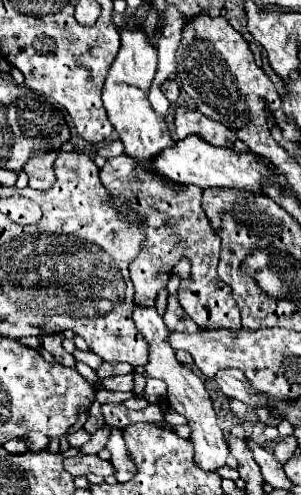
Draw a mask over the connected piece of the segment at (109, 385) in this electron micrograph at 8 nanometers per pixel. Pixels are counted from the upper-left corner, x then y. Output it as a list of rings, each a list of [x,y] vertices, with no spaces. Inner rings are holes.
[[[128,373],[128,375],[118,375],[118,377],[106,377],[106,379],[100,379],[102,385],[106,389],[114,389],[114,391],[134,391],[134,375]]]

